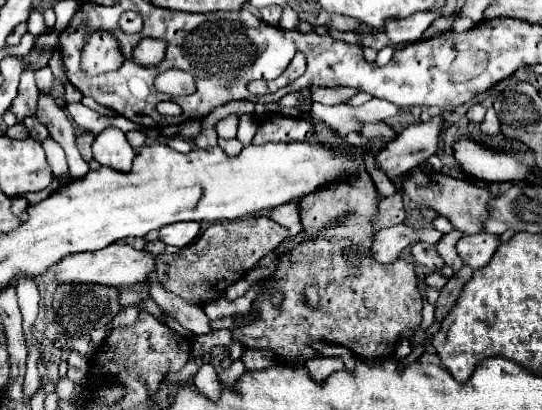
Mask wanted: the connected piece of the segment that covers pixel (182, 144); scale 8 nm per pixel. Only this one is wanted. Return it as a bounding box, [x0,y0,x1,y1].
[167,136,195,154]

